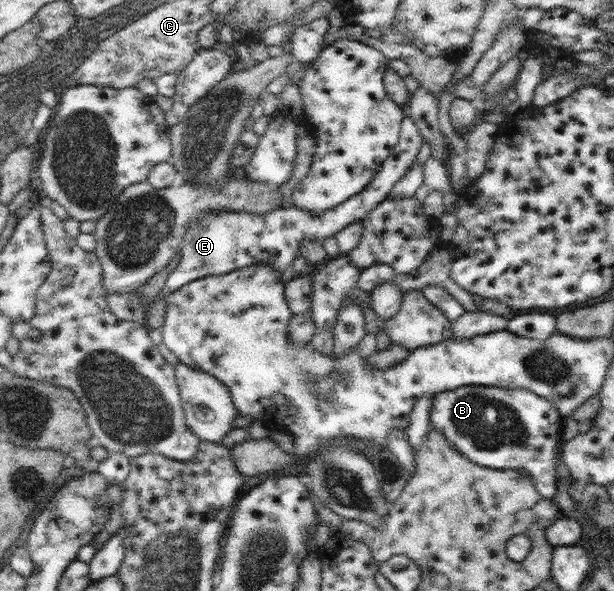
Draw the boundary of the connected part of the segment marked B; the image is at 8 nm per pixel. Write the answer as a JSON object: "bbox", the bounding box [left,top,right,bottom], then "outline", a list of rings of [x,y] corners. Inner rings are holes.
{"bbox":[430,385,562,499],"outline":[[[465,385],[456,390],[433,395],[430,424],[444,434],[458,452],[465,454],[472,462],[483,467],[497,469],[518,469],[525,472],[544,498],[552,499],[558,484],[557,453],[561,446],[562,417],[558,408],[548,399],[542,398],[525,388],[510,390],[496,386]]]}

